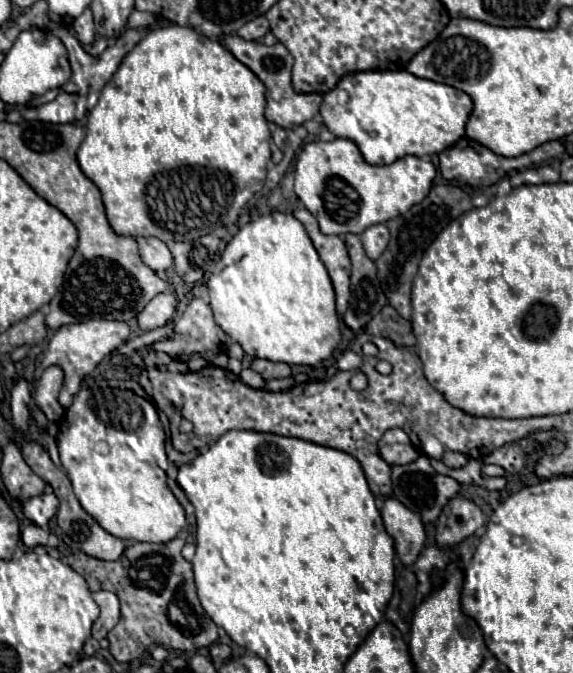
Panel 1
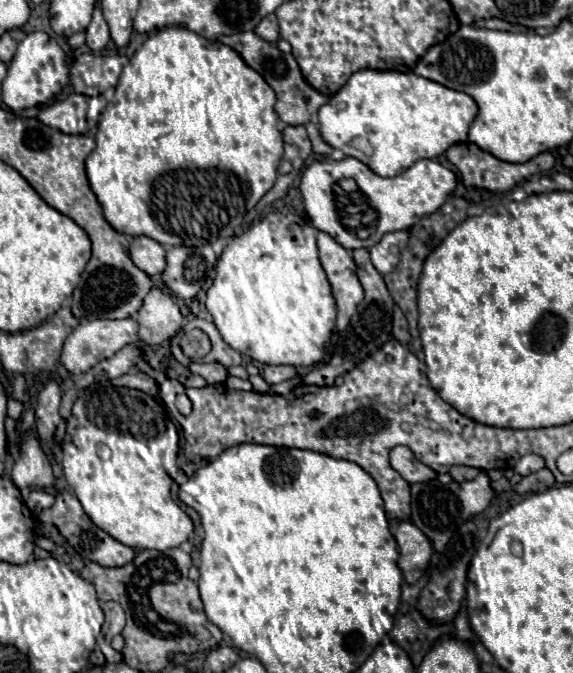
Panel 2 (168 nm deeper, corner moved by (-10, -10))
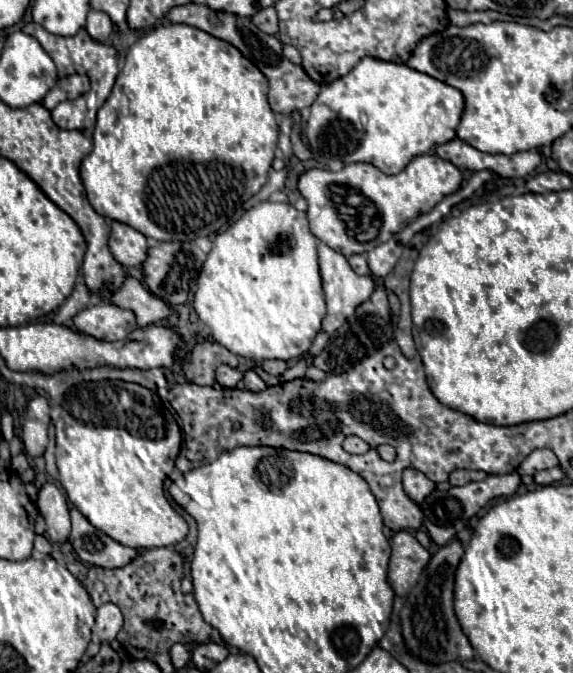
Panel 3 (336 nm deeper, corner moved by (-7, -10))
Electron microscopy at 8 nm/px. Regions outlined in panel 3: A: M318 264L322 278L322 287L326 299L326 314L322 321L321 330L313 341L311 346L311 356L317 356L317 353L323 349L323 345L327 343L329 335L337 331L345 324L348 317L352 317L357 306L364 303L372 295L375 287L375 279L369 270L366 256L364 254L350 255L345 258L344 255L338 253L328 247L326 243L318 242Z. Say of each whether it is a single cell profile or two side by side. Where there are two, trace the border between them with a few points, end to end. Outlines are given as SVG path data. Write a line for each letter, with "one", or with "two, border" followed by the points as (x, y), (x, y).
A: two, border (348, 258), (348, 264), (358, 274), (371, 276)

